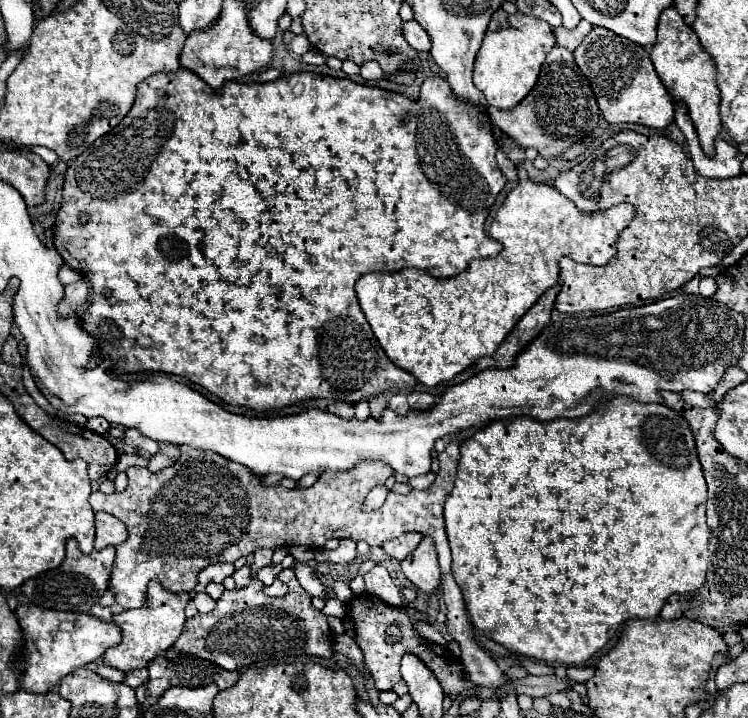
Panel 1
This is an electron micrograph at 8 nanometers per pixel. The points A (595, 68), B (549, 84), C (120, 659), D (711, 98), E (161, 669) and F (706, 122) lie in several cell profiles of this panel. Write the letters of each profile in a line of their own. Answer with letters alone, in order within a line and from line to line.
A
B
C
D F
E

